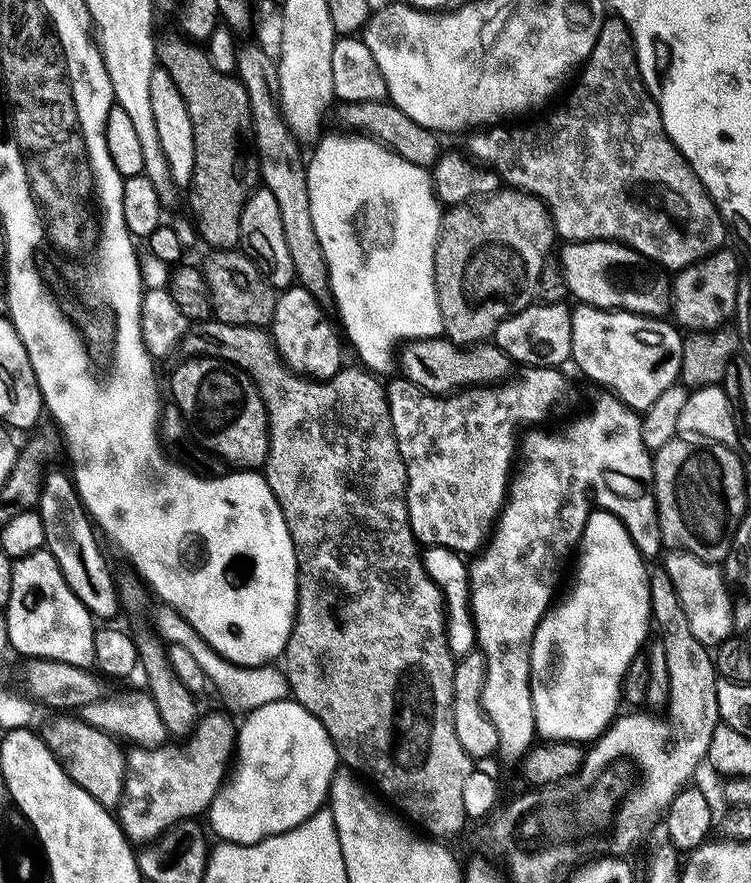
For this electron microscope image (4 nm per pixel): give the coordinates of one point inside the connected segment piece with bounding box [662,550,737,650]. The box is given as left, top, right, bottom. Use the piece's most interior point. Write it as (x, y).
(702, 587)

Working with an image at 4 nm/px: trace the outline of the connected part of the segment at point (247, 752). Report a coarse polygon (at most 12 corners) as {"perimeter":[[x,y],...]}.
{"perimeter":[[291,698],[254,709],[210,809],[261,844],[329,803],[342,761]]}

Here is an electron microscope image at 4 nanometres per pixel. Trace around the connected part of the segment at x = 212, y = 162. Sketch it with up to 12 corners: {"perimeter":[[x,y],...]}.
{"perimeter":[[187,38],[159,41],[194,126],[190,185],[209,249],[241,247],[261,183],[244,85]]}

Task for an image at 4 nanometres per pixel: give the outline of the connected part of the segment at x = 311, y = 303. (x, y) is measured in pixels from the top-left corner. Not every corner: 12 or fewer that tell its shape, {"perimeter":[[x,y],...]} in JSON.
{"perimeter":[[299,284],[278,298],[270,335],[294,372],[324,383],[344,342]]}

